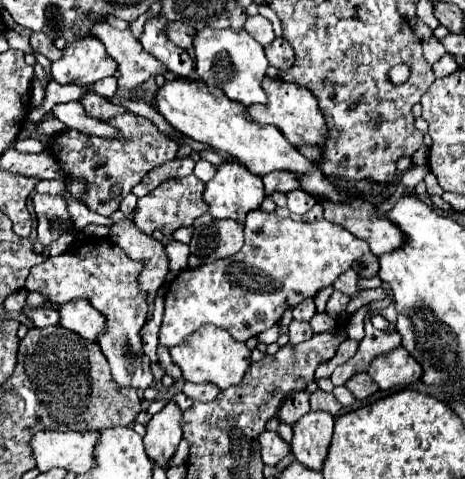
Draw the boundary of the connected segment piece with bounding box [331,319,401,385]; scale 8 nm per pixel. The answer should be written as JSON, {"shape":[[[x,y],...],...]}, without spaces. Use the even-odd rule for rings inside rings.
{"shape":[[[365,319],[365,339],[359,343],[359,351],[333,371],[333,385],[345,385],[345,381],[355,373],[367,371],[375,357],[385,355],[397,347],[401,347],[401,335],[397,331],[379,331],[371,325],[369,319]]]}

